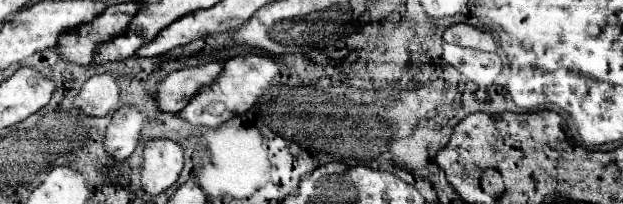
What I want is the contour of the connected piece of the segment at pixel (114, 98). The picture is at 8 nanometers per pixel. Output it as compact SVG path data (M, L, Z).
M113 74L89 78L75 96L73 108L87 116L107 116L119 102L119 84Z

